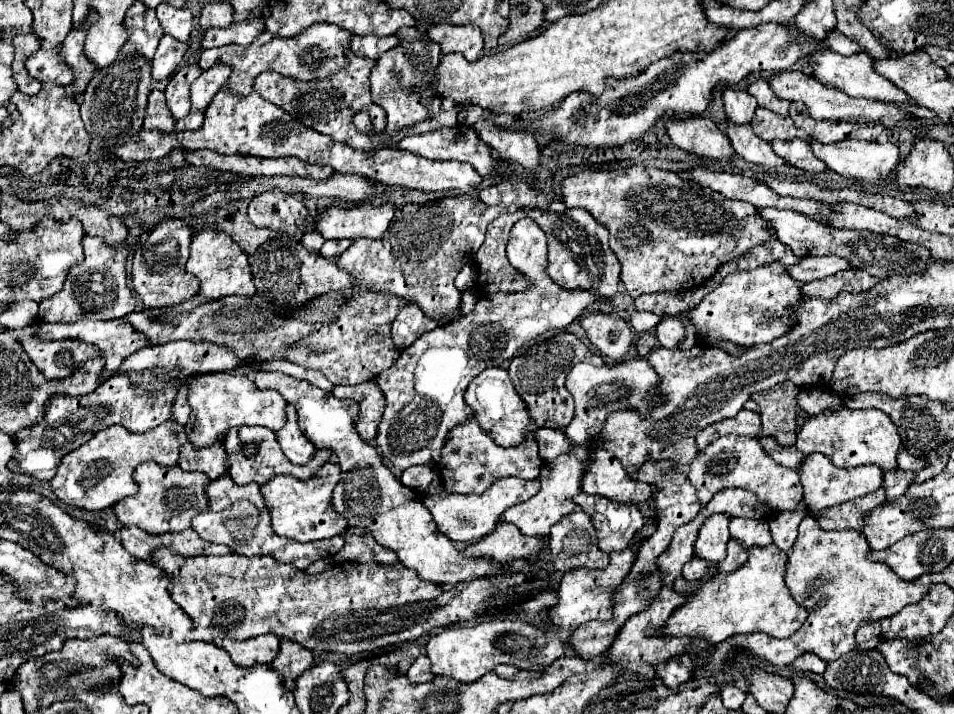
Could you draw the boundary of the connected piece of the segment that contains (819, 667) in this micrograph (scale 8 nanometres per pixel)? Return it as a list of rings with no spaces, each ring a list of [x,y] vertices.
[[[810,652],[798,656],[798,658],[792,662],[792,666],[794,666],[796,670],[808,670],[808,672],[818,672],[818,674],[822,674],[822,672],[826,670],[826,662],[824,662],[822,658],[818,658],[816,654],[810,654]]]

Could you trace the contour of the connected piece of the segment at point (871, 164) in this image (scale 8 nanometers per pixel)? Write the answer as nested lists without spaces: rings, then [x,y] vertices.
[[[810,140],[814,154],[826,162],[826,166],[844,178],[856,178],[856,180],[876,180],[886,178],[898,164],[900,164],[900,150],[892,142],[860,142],[860,140],[846,140],[846,142],[834,142],[834,144],[820,144]]]

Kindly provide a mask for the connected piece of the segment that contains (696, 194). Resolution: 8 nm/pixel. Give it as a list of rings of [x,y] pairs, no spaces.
[[[632,166],[612,172],[584,170],[576,176],[568,176],[562,182],[562,198],[568,208],[584,208],[598,222],[606,224],[606,228],[610,230],[610,248],[616,252],[622,264],[620,280],[624,282],[632,298],[648,292],[678,292],[696,288],[704,280],[708,280],[720,264],[730,262],[772,238],[772,232],[764,228],[764,220],[756,216],[756,208],[752,204],[728,200],[726,196],[720,196],[710,188],[682,180],[678,174],[658,168]]]

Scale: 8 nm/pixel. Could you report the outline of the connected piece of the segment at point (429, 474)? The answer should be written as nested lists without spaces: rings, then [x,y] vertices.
[[[412,466],[402,472],[402,484],[416,492],[424,490],[434,478],[436,478],[434,468],[430,468],[430,466]]]

